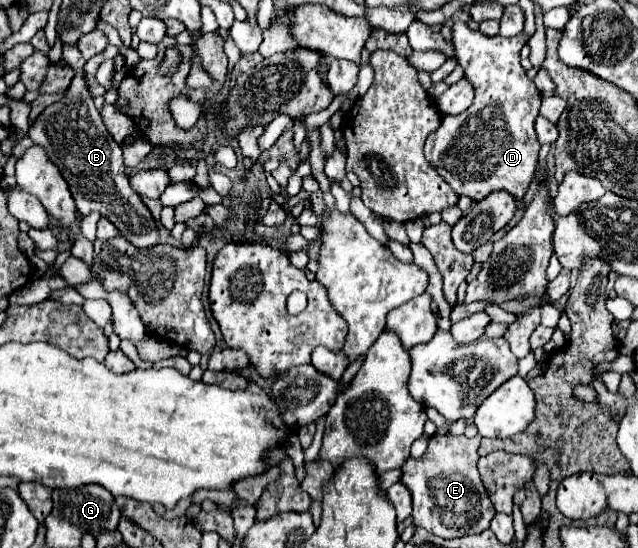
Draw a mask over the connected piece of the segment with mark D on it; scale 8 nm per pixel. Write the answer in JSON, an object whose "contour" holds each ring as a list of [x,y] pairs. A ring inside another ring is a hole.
{"contour":[[[454,22],[454,56],[458,64],[464,68],[464,74],[472,82],[476,90],[474,104],[458,114],[458,116],[444,116],[444,124],[440,124],[438,130],[434,130],[424,144],[424,156],[426,160],[438,170],[438,174],[452,186],[452,190],[462,196],[470,196],[472,200],[480,200],[492,190],[508,190],[518,200],[518,208],[524,206],[522,196],[528,190],[528,184],[534,176],[536,164],[538,164],[538,150],[540,144],[534,134],[534,120],[538,116],[540,108],[540,92],[536,90],[534,82],[526,78],[526,70],[520,66],[520,50],[528,42],[524,34],[518,34],[514,38],[504,36],[484,36],[480,32],[472,32],[466,24]]]}

